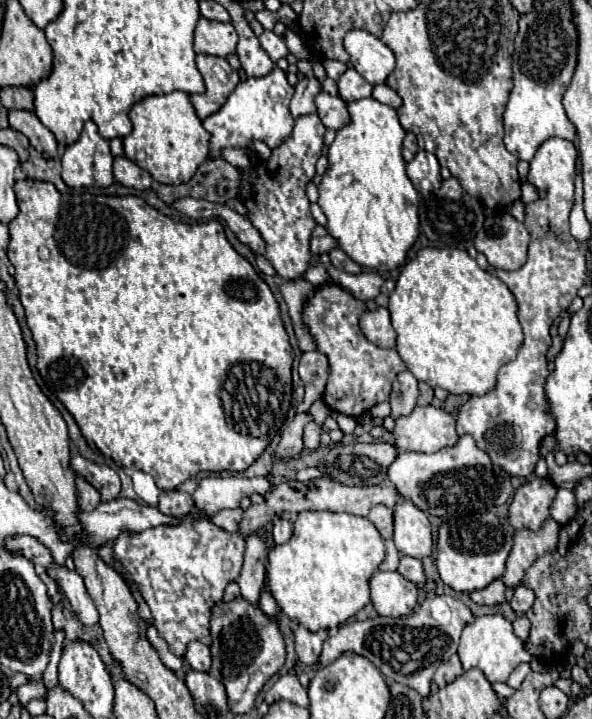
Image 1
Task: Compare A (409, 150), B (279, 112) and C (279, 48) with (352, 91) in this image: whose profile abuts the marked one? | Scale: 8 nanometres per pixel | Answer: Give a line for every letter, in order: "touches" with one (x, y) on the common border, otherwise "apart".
A: apart
B: apart
C: apart

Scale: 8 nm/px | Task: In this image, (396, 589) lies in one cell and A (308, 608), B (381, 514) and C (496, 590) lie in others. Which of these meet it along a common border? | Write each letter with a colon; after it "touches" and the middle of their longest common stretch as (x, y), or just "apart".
A: touches (369, 585)
B: apart
C: apart

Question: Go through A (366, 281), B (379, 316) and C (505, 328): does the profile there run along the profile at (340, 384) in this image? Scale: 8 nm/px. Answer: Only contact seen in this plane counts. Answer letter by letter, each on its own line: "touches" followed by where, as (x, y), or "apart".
A: touches (348, 292)
B: touches (367, 337)
C: touches (401, 358)

